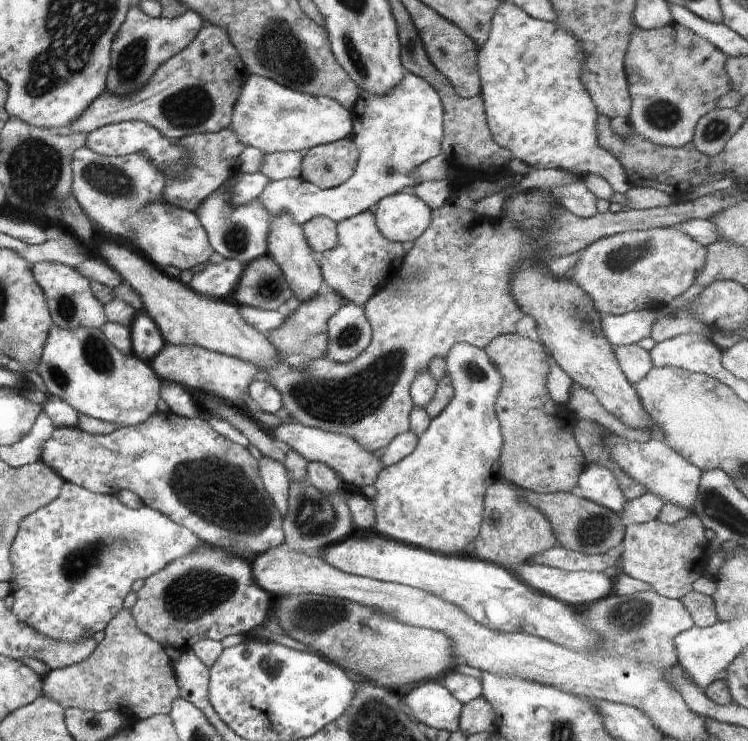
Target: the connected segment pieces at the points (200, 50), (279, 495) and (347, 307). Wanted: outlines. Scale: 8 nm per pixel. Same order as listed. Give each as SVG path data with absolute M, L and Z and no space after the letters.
M202 21L196 38L184 50L160 64L152 78L138 92L132 92L130 96L112 96L106 89L80 118L58 132L62 136L75 132L88 134L106 124L128 120L148 122L170 140L191 134L218 132L228 128L232 122L232 108L242 94L248 75L224 27L210 26L210 22Z
M262 456L258 464L264 488L284 519L284 516L288 514L289 486L292 482L288 470L282 462L276 462L274 458L266 458L266 456Z
M354 303L344 304L328 320L328 348L326 357L338 363L349 363L358 358L372 342L372 326L364 308Z

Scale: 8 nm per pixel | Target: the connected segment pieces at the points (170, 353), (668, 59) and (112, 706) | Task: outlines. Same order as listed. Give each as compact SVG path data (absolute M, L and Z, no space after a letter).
M165 343L163 349L154 355L152 362L148 363L154 370L154 374L162 380L176 382L188 390L200 390L211 393L219 398L228 400L228 403L240 406L241 411L247 415L248 410L244 405L248 397L248 386L250 382L262 380L268 372L260 366L254 366L252 362L244 362L234 356L218 354L200 346L174 346L174 344Z
M680 23L656 29L642 30L636 25L634 28L624 56L633 130L652 144L682 148L693 140L698 120L716 108L726 92L732 91L724 68L727 56Z
M122 608L108 622L104 639L97 643L94 652L88 658L70 664L66 668L51 670L43 677L41 695L48 700L54 700L64 710L70 707L97 713L113 710L131 720L144 720L156 714L169 714L172 702L180 697L173 665L171 658L166 654L165 647L160 646L142 630L138 630L130 609Z

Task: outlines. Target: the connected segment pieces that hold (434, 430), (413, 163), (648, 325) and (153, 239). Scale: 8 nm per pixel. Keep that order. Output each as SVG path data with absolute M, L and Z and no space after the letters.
M468 342L454 344L446 354L445 361L446 376L450 376L452 382L452 400L444 412L431 419L430 426L419 435L414 452L378 474L373 484L376 488L376 496L372 499L376 524L372 533L419 549L452 556L464 554L466 546L478 536L485 494L494 482L503 479L500 454L504 440L495 411L496 398L502 388L502 376L484 349Z
M405 71L402 82L392 88L388 94L370 94L359 90L358 100L352 106L351 112L351 137L358 148L358 164L354 174L340 186L331 189L321 189L298 178L285 178L282 180L268 179L266 188L257 196L260 204L268 210L270 216L290 214L296 224L302 225L314 217L326 216L339 223L366 210L374 210L376 204L387 196L394 196L402 192L408 192L409 188L420 184L422 180L416 178L416 168L422 166L427 160L441 154L441 144L444 136L444 108L440 95L434 87L414 73Z
M661 309L634 310L622 315L602 315L602 330L606 340L612 346L622 344L634 344L652 336L652 324L656 324L656 318Z
M86 145L78 148L72 154L72 194L80 204L82 212L98 224L101 233L125 239L133 243L146 258L156 267L174 266L180 270L188 270L210 260L214 250L208 242L208 237L202 219L182 208L172 208L164 200L164 177L148 155L134 154L134 158L106 158L92 152Z

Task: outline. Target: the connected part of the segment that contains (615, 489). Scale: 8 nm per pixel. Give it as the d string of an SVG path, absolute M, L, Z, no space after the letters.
M590 464L580 474L573 493L580 498L592 500L612 512L622 512L630 502L624 498L618 480L614 478L615 472L609 466Z

